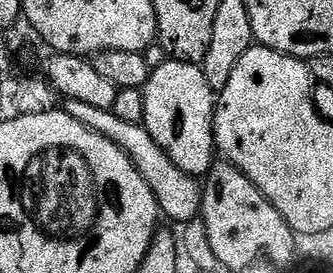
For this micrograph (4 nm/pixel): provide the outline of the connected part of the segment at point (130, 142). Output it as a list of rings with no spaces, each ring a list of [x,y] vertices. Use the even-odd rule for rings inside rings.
[[[72,96],[66,97],[61,104],[62,111],[69,117],[75,118],[77,122],[91,129],[92,132],[103,134],[111,142],[115,142],[131,158],[133,164],[143,174],[145,181],[153,188],[157,204],[161,208],[162,215],[179,224],[186,224],[196,219],[201,211],[202,185],[193,176],[189,176],[185,171],[179,170],[177,166],[162,150],[158,143],[151,138],[150,132],[141,124],[126,122],[123,118],[118,118],[112,109],[101,110],[97,106],[90,106],[87,102],[81,102]]]

